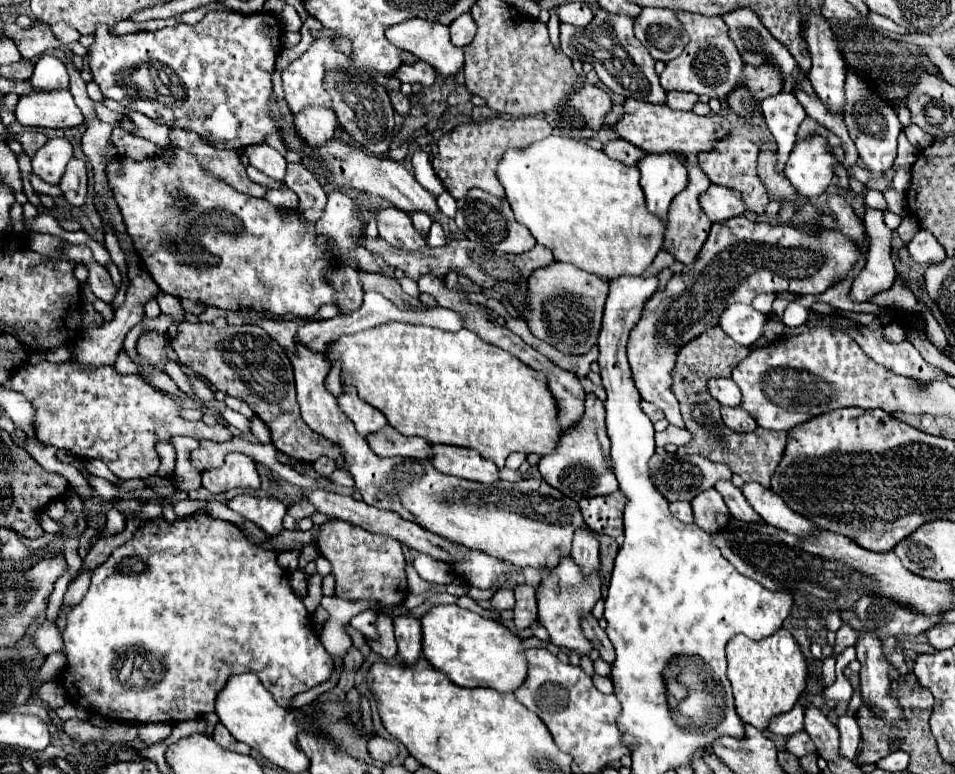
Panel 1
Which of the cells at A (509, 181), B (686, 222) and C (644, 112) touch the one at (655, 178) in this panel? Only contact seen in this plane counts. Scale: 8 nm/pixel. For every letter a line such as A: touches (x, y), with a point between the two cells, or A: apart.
A: touches (644, 196)
B: touches (678, 192)
C: touches (665, 152)

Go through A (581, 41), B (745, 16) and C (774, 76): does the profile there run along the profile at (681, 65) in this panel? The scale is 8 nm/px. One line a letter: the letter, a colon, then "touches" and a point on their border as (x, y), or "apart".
A: touches (661, 84)
B: touches (732, 40)
C: touches (742, 71)

